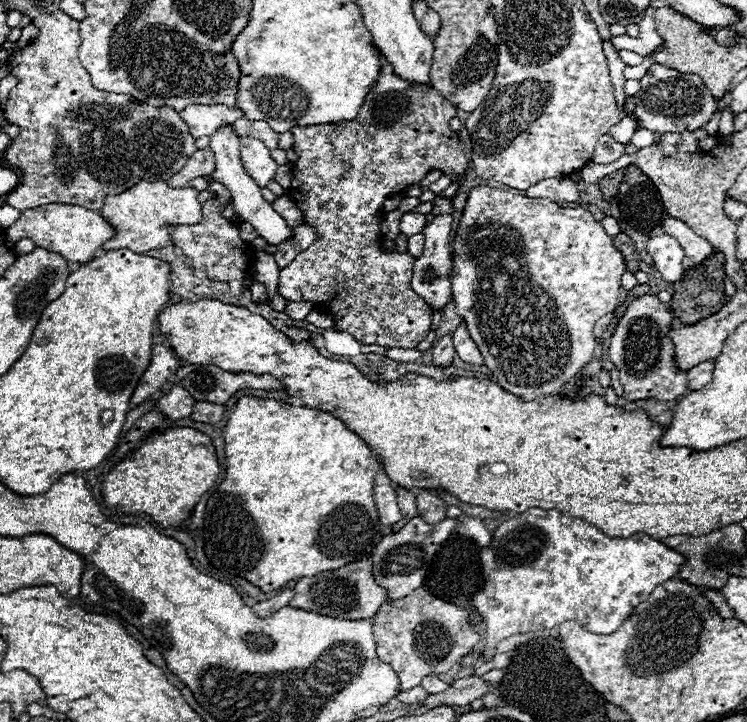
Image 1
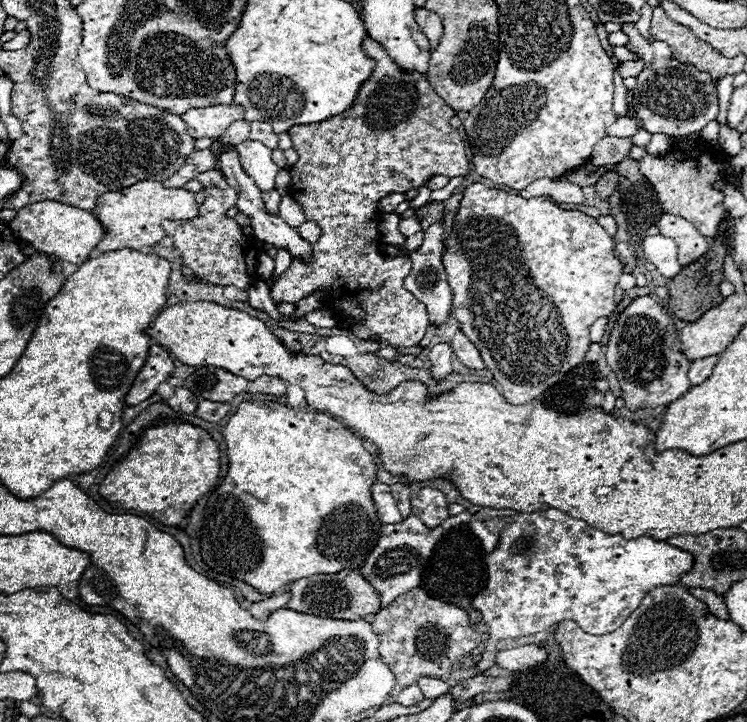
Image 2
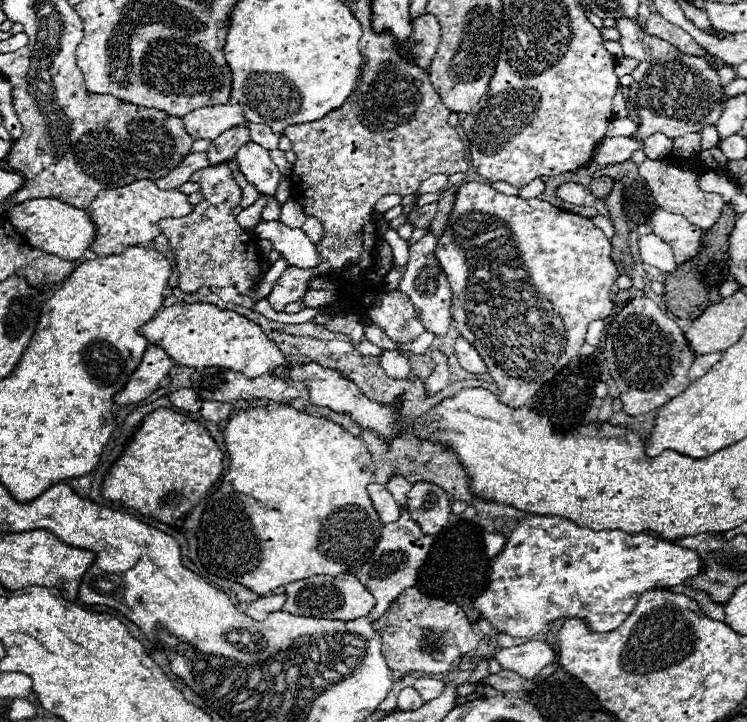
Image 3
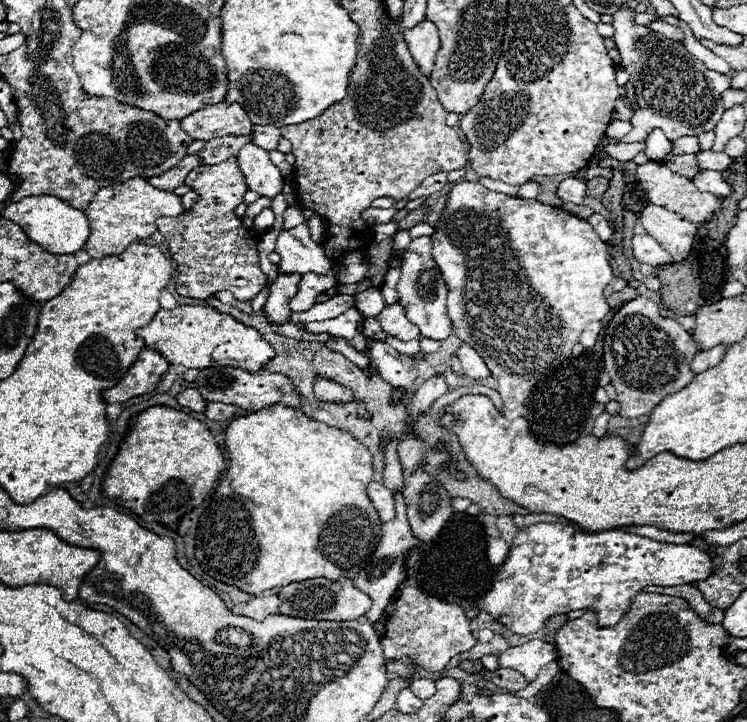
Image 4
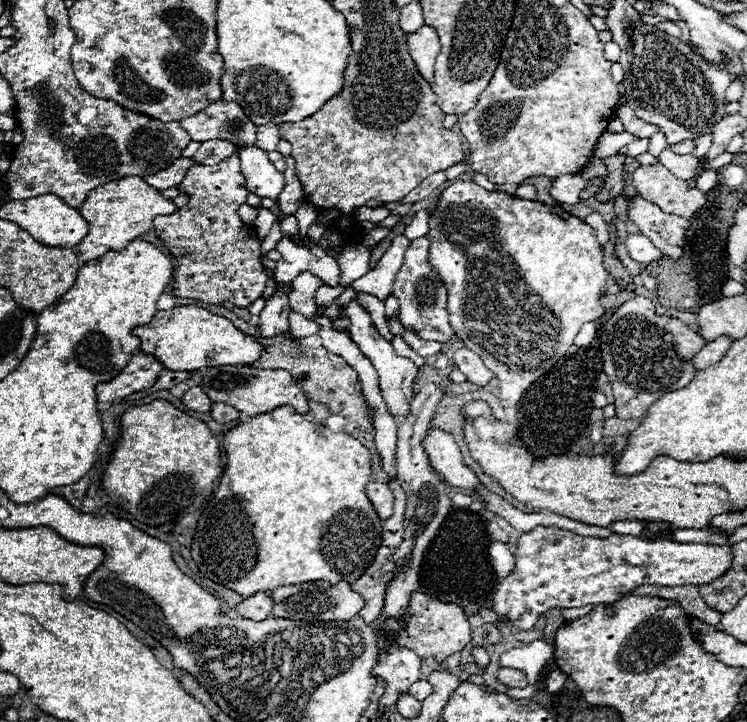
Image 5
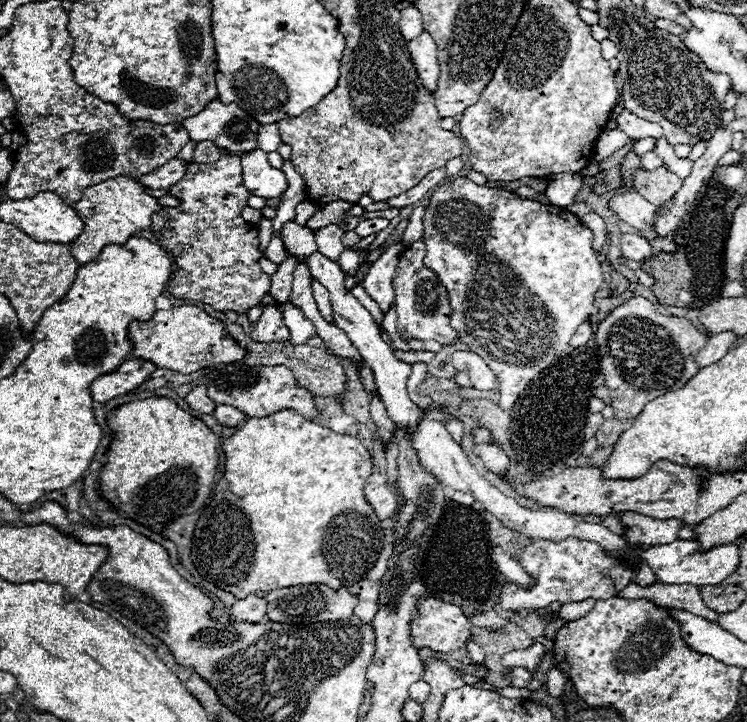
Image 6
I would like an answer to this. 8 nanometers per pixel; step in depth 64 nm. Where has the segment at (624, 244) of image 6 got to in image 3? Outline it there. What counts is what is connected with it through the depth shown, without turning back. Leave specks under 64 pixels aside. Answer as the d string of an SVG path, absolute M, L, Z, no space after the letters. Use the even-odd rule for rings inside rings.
M644 234L638 238L638 254L644 264L650 264L662 272L670 272L674 266L678 266L670 246L654 234Z

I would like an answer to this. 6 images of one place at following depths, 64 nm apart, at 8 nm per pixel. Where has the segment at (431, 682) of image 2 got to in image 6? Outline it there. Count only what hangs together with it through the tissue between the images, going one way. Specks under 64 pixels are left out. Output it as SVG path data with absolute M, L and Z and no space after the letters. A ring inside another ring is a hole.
M418 680L416 684L410 686L410 698L418 704L424 704L428 700L428 694L430 694L430 686L424 680Z

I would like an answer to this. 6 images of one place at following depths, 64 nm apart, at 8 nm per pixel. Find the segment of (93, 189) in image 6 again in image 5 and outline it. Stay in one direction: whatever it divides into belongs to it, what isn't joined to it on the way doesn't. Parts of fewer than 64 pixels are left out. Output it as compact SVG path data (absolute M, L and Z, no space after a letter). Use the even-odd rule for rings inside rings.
M126 176L126 178L114 180L114 182L102 184L102 186L94 188L88 194L88 198L84 200L82 208L78 208L82 218L88 222L88 234L80 240L80 244L74 250L86 262L100 258L108 250L122 250L122 248L126 248L126 244L130 240L152 230L154 216L170 214L174 210L176 210L176 206L168 198L160 196L156 188L150 188L138 176Z

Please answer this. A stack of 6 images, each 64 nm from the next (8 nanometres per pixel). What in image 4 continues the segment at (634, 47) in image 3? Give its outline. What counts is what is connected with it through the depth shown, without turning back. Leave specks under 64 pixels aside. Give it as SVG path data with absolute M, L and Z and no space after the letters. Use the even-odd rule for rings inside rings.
M622 6L616 14L612 14L614 26L614 44L620 50L620 66L626 68L630 80L624 86L624 100L634 110L632 116L632 132L622 138L604 136L596 148L600 152L608 144L618 142L644 142L648 132L660 128L670 142L682 136L700 136L704 132L714 130L718 120L724 114L722 92L730 88L730 76L724 76L716 70L704 66L702 60L692 56L680 42L662 36L660 32L652 32L648 26L640 26L634 22L634 10Z

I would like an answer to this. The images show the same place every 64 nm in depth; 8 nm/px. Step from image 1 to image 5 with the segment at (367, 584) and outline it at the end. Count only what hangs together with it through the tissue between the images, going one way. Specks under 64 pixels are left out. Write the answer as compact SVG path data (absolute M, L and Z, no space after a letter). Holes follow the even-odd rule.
M324 580L318 582L306 582L306 584L294 584L294 586L282 586L278 590L272 590L274 606L270 616L272 618L284 618L284 620L300 620L300 622L314 622L314 620L350 620L354 618L360 608L364 606L362 596L358 596L348 582L338 582L336 586L330 586Z

